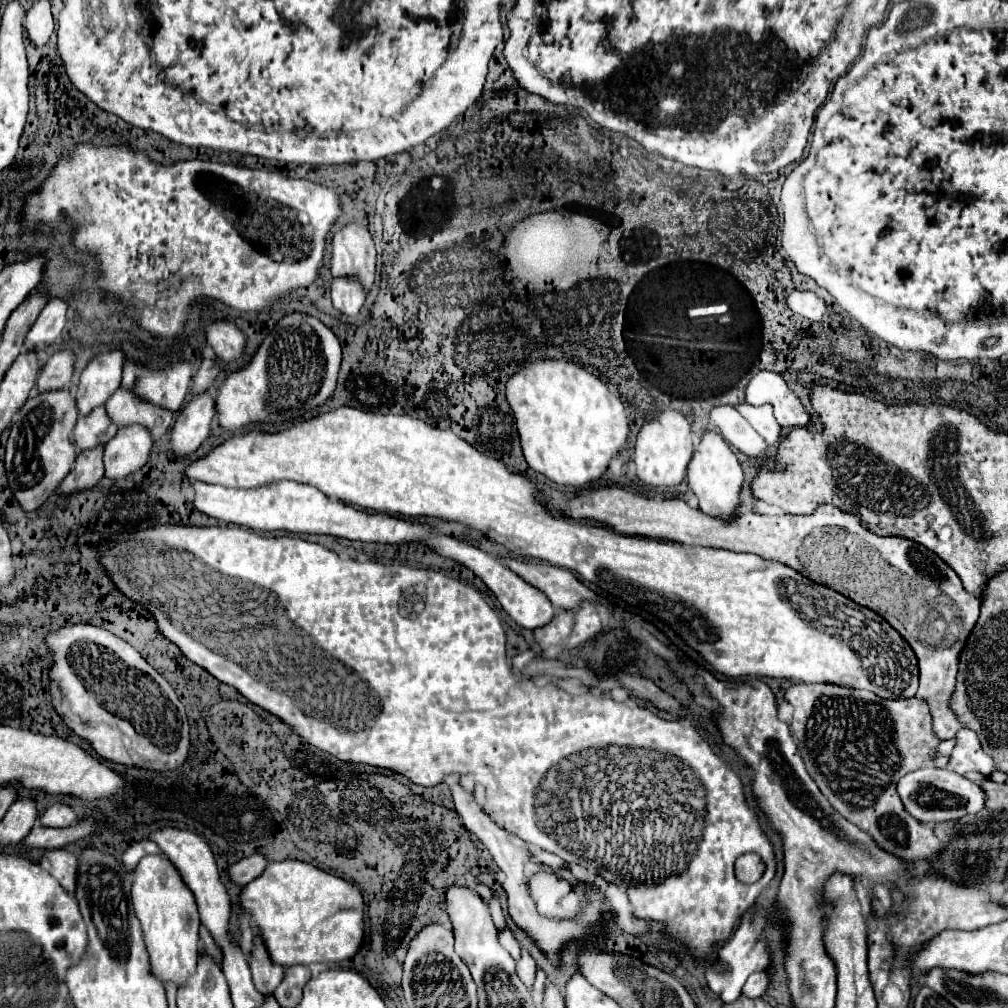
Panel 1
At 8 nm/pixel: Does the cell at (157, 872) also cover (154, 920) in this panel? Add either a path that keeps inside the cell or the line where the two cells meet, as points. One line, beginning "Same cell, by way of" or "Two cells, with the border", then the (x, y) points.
Same cell, by way of (157, 897)

